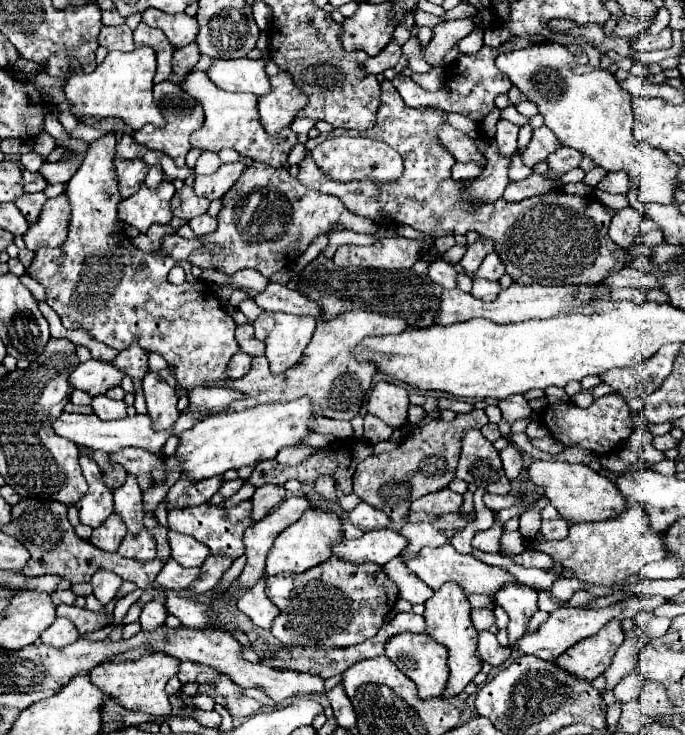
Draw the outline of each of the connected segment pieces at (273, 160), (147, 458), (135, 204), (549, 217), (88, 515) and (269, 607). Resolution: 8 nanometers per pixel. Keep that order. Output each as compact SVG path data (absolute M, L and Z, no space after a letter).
M190 72L186 80L182 82L182 88L196 98L204 108L204 124L198 132L192 134L190 144L200 150L212 150L218 152L222 148L232 148L240 156L260 160L264 164L270 164L272 168L280 168L286 164L290 150L296 144L296 132L292 132L288 126L278 134L270 136L262 124L258 124L258 112L256 112L256 96L254 94L230 94L224 90L218 90L204 72Z
M128 448L128 450L116 452L112 456L114 456L114 460L118 460L128 470L128 474L138 476L138 484L140 484L142 490L148 490L150 482L154 482L152 470L164 466L160 456L148 454L146 450L136 450L136 448Z
M168 180L160 182L158 188L148 188L146 184L142 184L134 196L120 200L118 216L126 224L136 226L140 232L146 232L152 224L170 222L172 220L170 200L174 192L176 188Z
M382 82L382 104L378 110L378 120L372 130L366 130L364 136L382 140L396 148L404 160L404 174L402 180L394 182L386 188L374 188L366 182L358 184L332 184L332 180L326 180L318 168L314 168L314 162L310 160L310 154L300 162L298 180L324 194L336 196L352 214L372 218L374 222L381 224L408 224L414 230L420 230L432 238L448 236L448 234L466 234L468 230L478 232L480 236L488 236L494 240L496 250L500 252L502 262L506 264L506 274L520 286L530 284L542 284L542 286L564 286L564 284L600 284L602 276L606 276L612 268L624 268L626 262L632 260L622 248L618 248L610 236L608 236L608 224L614 216L614 210L602 206L594 196L570 196L564 192L552 192L544 196L532 196L514 204L508 204L504 200L498 200L498 204L486 204L488 208L478 208L478 212L466 212L462 204L458 204L458 182L451 177L451 169L456 162L450 152L446 152L438 140L434 140L434 124L444 122L444 112L436 108L410 108L402 102L398 90L392 82Z
M80 456L80 466L82 466L82 474L88 482L88 492L84 494L84 498L74 504L80 512L80 522L88 524L92 528L98 528L102 524L102 520L106 520L112 512L112 490L106 488L106 484L102 482L102 472L98 472L98 466L94 462L90 462L90 456Z
M260 578L252 588L248 588L236 602L238 610L244 612L256 626L270 628L272 620L278 616L278 608L270 602L270 598L264 592L266 580Z

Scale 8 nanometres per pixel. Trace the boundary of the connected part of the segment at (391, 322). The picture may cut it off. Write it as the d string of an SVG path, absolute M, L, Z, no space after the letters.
M350 310L342 316L318 322L316 332L306 346L298 364L282 372L282 376L272 376L268 368L268 360L264 356L254 358L252 370L240 380L228 380L226 384L234 384L246 392L246 400L238 400L230 406L230 410L250 408L254 404L274 404L274 402L290 402L302 396L310 396L314 400L314 414L324 418L338 418L338 420L352 420L370 390L372 376L376 374L376 364L370 360L356 360L356 346L368 336L382 336L382 334L400 334L408 330L408 322L394 316L382 316L376 312L364 310Z

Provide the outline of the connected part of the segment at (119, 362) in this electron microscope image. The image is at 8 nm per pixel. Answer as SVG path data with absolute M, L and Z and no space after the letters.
M136 344L132 348L118 352L118 356L110 364L114 364L124 374L132 376L132 380L144 378L148 374L148 354L142 348L138 348Z

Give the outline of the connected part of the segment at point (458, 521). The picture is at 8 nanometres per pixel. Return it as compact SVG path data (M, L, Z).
M464 512L449 513L440 516L440 520L434 522L434 526L438 530L458 530L458 528L464 528L466 524L474 522L474 518L476 518L474 512L472 514L464 514Z

